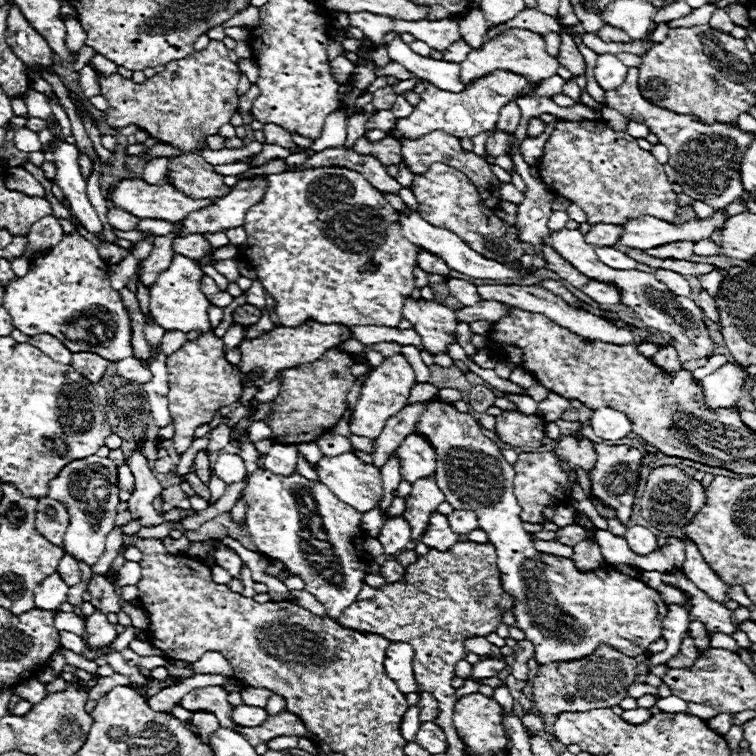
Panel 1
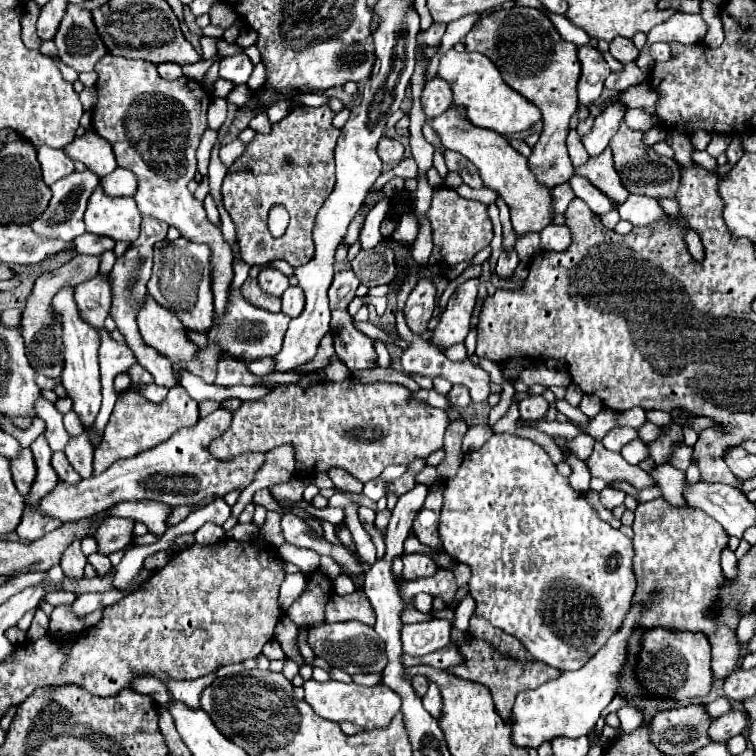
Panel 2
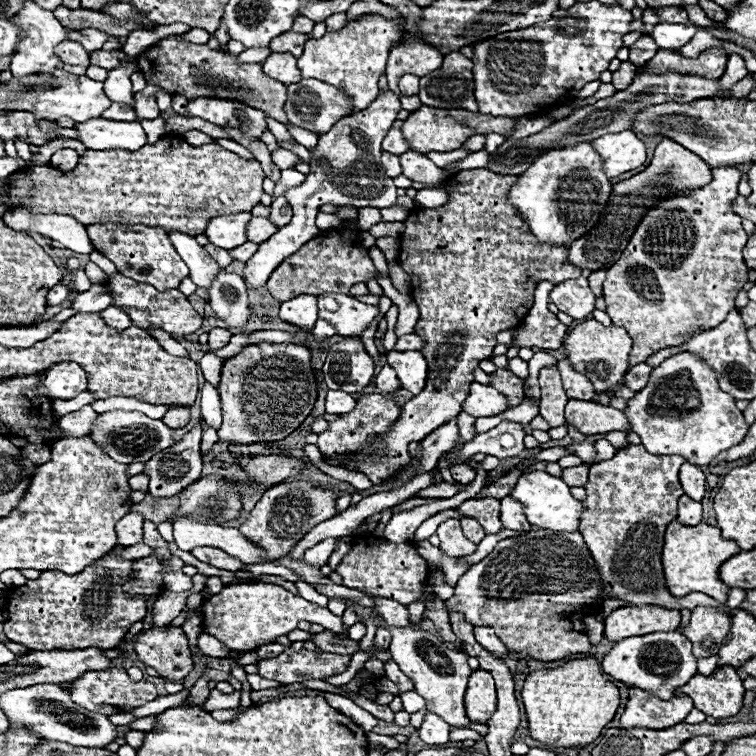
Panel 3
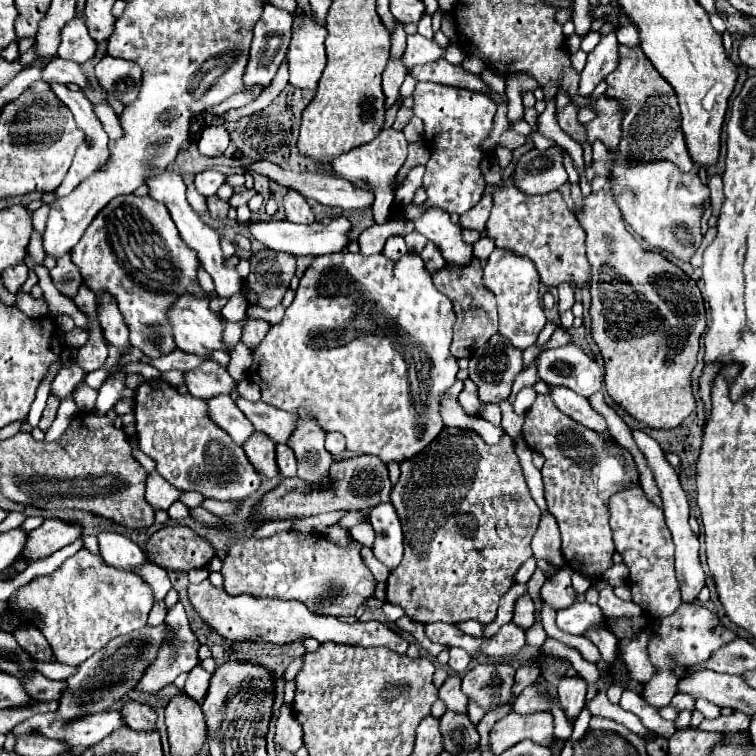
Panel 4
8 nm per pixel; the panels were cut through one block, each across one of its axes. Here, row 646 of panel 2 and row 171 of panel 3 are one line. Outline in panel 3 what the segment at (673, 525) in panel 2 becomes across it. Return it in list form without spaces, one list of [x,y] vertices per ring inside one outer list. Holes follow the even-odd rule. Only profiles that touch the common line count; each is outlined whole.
[[[732,166],[712,168],[712,182],[690,196],[672,196],[650,210],[636,228],[628,248],[620,260],[606,270],[604,300],[606,312],[614,326],[626,328],[632,338],[628,368],[646,362],[646,358],[662,348],[680,346],[692,336],[712,330],[724,322],[726,314],[734,308],[734,300],[742,286],[748,282],[748,268],[742,258],[742,248],[748,234],[742,228],[742,218],[730,210],[732,198],[738,196],[740,172]]]

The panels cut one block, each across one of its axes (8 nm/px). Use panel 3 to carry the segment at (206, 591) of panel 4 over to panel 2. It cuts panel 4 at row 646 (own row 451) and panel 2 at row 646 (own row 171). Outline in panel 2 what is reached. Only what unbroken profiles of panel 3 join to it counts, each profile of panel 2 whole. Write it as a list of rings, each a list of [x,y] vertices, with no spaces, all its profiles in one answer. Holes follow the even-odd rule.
[[[472,640],[472,644],[460,646],[460,652],[464,654],[466,662],[460,664],[460,666],[448,668],[448,672],[456,674],[456,676],[460,676],[460,678],[474,680],[474,682],[480,682],[480,684],[488,686],[490,692],[492,692],[492,696],[494,696],[494,706],[496,706],[498,714],[500,714],[504,720],[508,720],[510,710],[512,710],[512,704],[514,704],[514,698],[516,698],[516,694],[518,694],[520,690],[536,688],[536,686],[540,686],[542,682],[560,676],[560,672],[558,672],[556,668],[544,666],[544,662],[522,664],[522,662],[516,662],[516,660],[512,660],[512,658],[504,658],[504,656],[498,654],[490,644],[486,644],[486,642],[482,642],[482,640]]]

